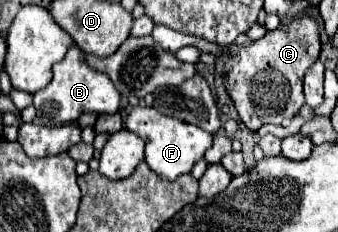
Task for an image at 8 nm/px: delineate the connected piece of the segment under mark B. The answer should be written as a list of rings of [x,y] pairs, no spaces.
[[[71,45],[65,59],[53,67],[51,83],[41,91],[33,93],[33,107],[37,109],[37,123],[41,125],[73,123],[83,113],[115,113],[119,111],[119,101],[121,95],[111,83],[111,79],[107,79],[107,75],[103,75],[101,71],[91,69],[85,63],[85,53],[77,45]]]

